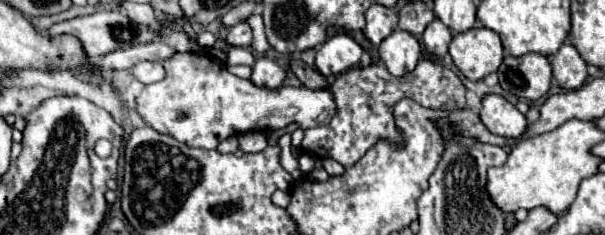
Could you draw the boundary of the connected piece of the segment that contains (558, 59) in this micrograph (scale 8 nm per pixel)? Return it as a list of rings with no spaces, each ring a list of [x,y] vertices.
[[[563,45],[559,53],[553,55],[551,67],[561,89],[579,89],[587,79],[587,63],[579,57],[573,45]]]

